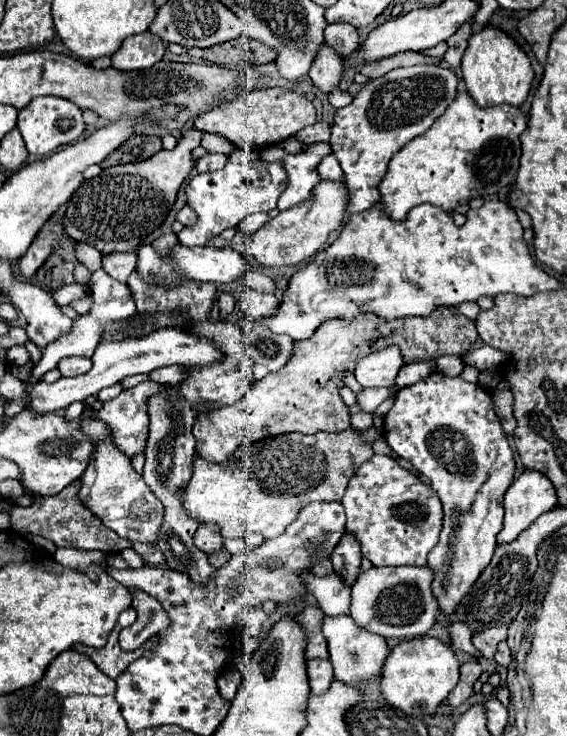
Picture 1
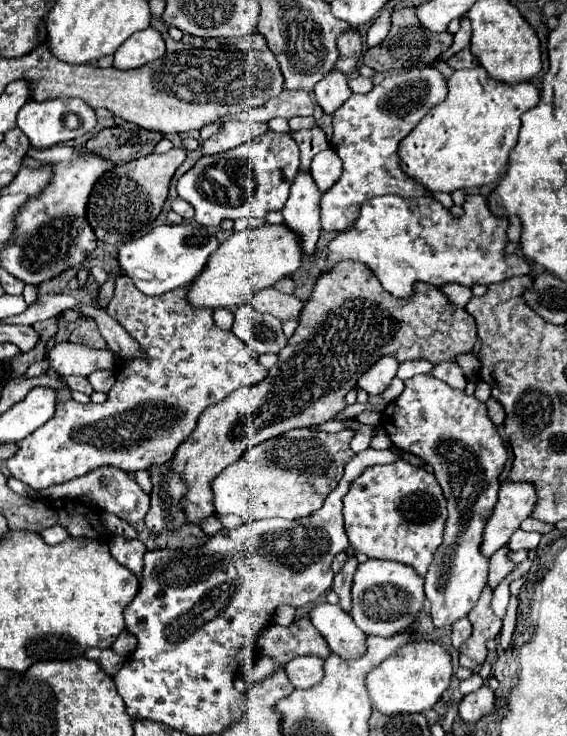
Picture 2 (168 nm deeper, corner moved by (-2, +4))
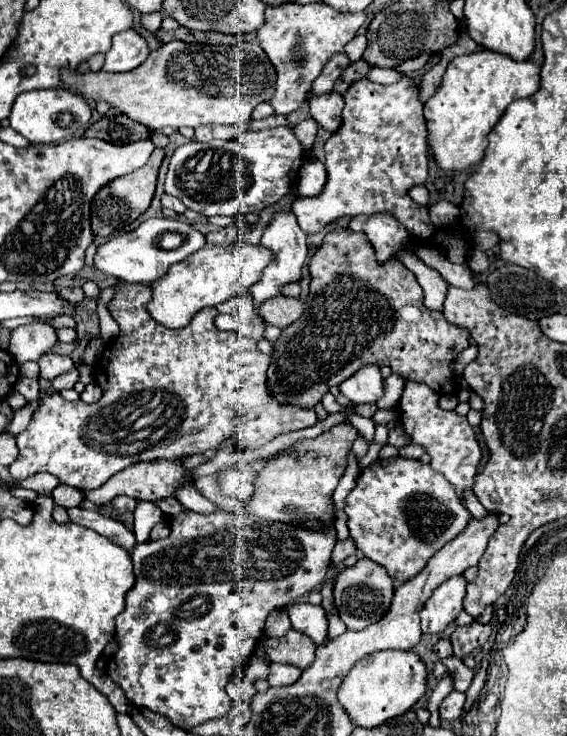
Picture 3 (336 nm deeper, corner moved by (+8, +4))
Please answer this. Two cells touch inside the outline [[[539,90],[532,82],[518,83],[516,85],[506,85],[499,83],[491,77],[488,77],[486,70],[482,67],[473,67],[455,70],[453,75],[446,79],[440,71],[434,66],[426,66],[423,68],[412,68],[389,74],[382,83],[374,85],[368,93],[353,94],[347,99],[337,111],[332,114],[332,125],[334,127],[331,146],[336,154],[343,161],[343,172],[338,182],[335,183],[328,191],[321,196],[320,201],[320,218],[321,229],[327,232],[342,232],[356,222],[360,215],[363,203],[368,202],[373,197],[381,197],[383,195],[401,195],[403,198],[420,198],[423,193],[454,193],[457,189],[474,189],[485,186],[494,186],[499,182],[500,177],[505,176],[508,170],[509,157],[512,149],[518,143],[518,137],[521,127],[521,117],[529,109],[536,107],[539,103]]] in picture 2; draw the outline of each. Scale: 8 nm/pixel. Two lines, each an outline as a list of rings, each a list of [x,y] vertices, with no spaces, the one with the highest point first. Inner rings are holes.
[[[434,66],[412,68],[389,74],[382,83],[374,85],[368,93],[353,94],[337,111],[332,114],[334,127],[331,146],[343,161],[343,172],[338,182],[321,196],[320,218],[321,229],[327,232],[342,232],[356,222],[360,215],[363,203],[373,197],[383,195],[401,195],[403,198],[420,198],[424,190],[412,179],[409,179],[402,171],[399,164],[397,150],[403,139],[410,134],[415,127],[419,126],[424,116],[442,103],[448,95],[448,83],[446,77]]]
[[[479,66],[455,70],[447,83],[446,99],[400,143],[400,167],[427,194],[494,186],[508,170],[511,151],[518,143],[521,117],[539,103],[539,90],[532,82],[513,86],[499,83]]]

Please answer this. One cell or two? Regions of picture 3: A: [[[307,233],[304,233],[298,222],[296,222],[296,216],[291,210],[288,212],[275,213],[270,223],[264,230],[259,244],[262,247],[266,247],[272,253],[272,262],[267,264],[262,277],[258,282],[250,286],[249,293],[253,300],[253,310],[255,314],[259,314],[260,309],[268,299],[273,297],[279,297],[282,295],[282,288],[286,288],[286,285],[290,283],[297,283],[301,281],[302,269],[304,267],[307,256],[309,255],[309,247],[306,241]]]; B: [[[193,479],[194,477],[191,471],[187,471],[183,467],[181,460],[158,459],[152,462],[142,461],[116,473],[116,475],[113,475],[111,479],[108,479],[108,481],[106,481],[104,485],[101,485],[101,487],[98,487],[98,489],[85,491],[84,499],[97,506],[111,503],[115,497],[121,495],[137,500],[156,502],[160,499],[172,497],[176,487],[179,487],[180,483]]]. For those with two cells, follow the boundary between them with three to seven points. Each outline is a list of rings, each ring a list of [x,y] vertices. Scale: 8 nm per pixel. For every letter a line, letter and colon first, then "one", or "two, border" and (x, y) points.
A: one
B: one

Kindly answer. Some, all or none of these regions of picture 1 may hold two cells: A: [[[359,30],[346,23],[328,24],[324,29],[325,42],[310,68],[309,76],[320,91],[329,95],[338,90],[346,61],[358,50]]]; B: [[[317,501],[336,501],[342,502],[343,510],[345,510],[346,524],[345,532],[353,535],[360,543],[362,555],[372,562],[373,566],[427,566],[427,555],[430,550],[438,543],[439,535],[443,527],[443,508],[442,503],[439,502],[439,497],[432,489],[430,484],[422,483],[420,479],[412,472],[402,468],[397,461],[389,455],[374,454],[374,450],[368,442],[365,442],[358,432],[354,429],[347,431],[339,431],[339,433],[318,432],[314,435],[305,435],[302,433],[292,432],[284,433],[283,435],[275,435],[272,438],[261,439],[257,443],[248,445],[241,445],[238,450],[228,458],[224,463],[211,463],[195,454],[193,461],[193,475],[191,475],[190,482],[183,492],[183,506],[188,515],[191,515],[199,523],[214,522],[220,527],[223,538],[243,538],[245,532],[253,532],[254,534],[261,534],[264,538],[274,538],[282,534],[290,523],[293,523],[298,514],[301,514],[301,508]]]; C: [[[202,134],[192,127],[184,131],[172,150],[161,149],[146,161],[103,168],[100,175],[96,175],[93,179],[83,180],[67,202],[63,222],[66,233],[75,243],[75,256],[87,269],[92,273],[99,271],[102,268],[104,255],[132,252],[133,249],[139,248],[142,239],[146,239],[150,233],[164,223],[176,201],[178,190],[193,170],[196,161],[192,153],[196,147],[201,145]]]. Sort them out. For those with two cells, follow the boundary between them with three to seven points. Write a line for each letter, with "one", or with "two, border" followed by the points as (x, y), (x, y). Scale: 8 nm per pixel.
A: two, border (324, 42), (335, 52), (345, 61)
B: two, border (374, 455), (351, 475), (342, 492), (341, 501)
C: two, border (74, 242), (86, 242), (103, 255)

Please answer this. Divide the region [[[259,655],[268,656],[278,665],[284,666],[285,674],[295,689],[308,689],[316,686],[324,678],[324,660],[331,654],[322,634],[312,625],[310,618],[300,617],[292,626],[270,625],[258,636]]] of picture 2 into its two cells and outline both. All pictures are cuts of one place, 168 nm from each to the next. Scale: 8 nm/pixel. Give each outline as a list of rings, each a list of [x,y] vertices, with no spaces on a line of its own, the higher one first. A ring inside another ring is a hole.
[[[308,617],[296,619],[295,623],[292,623],[292,626],[289,627],[283,627],[283,625],[278,624],[266,627],[258,636],[258,649],[260,649],[259,655],[268,656],[277,661],[277,664],[281,666],[295,659],[295,657],[316,656],[319,659],[326,660],[327,656],[331,654],[331,650],[329,650],[328,644],[325,643],[324,637],[312,625]]]
[[[316,656],[295,657],[283,666],[295,689],[312,688],[320,683],[325,675],[324,660]]]

